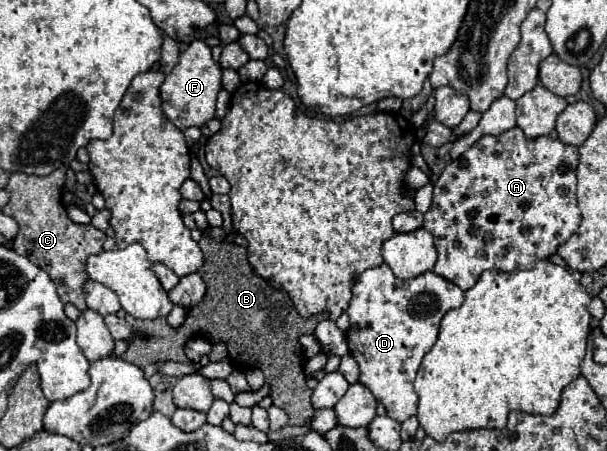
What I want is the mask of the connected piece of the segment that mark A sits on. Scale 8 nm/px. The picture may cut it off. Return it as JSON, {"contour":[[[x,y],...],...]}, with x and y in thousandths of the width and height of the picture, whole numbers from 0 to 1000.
{"contour":[[[842,284],[825,302],[796,302],[766,341],[746,355],[720,395],[713,452],[700,470],[700,497],[713,528],[723,572],[713,603],[750,625],[759,643],[773,643],[796,599],[848,603],[871,599],[881,581],[904,572],[918,545],[934,537],[957,497],[957,470],[947,435],[947,377],[954,337],[947,324],[928,319],[904,302],[865,306],[858,284]]]}

